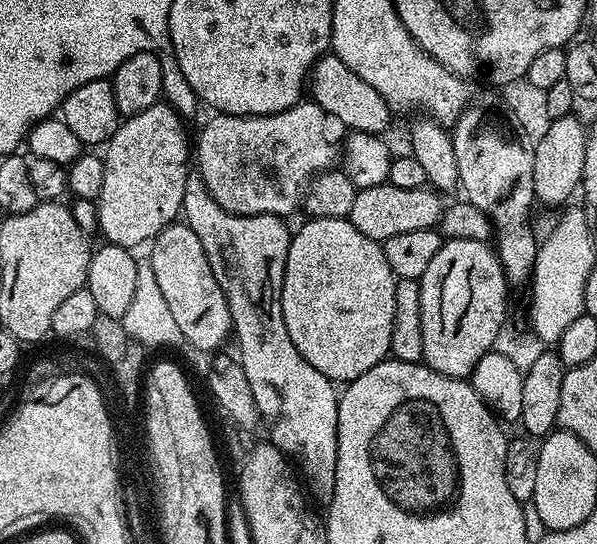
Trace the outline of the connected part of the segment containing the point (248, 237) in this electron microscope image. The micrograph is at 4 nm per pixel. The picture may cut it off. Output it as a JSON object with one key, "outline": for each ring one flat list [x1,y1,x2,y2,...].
{"outline":[[196,169,189,170,188,173,182,219,183,222,188,224,190,229,194,229,198,241,202,241,202,249,206,249,206,261,210,261,210,269,214,269,214,277,218,280,218,285,222,285,222,293,226,297,228,308,232,314,234,343,236,339,237,345,240,346,240,352,238,352,240,365,245,370,246,378,250,383,250,390,254,395,254,401,256,402,257,409,260,411,263,430,268,430,267,438,283,455,287,455,289,460,294,464,295,470,298,472,307,494,313,500,316,498,321,505,331,503,334,497,336,474,338,473,338,405,340,404,338,387,333,380,328,379,322,373,318,373,318,369,314,369,314,365,310,365,310,361,306,361,306,357,302,357,302,353,298,353,298,349,294,349,294,341,290,341,290,333,286,333,286,321,282,317,280,294,282,293,282,281,284,280,284,270,286,269,286,253,288,252,290,227,288,231,287,225,284,224,287,222,278,215,235,215,226,209,222,209,222,205,218,205,218,201,214,201,212,194,208,191,207,185,204,184,203,174]]}

